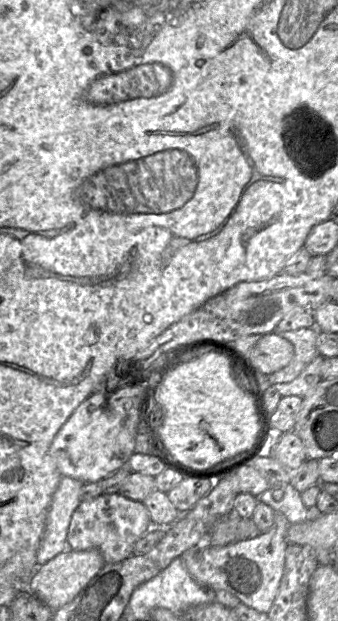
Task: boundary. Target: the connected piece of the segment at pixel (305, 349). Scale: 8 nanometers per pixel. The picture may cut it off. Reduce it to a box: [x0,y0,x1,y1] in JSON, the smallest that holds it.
[267,327,319,385]

